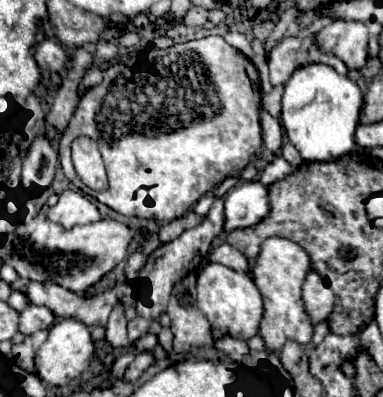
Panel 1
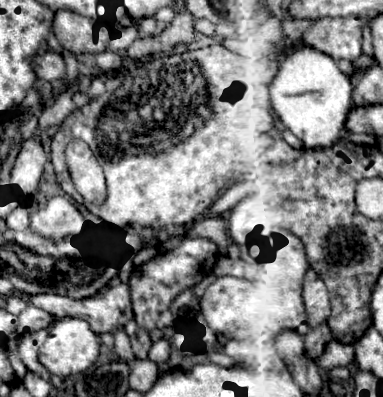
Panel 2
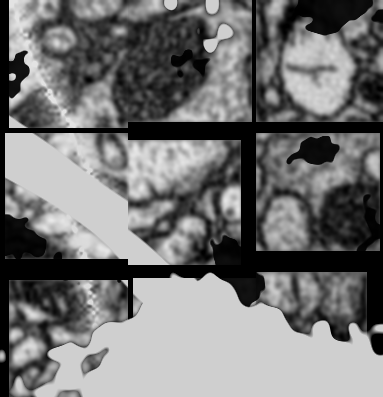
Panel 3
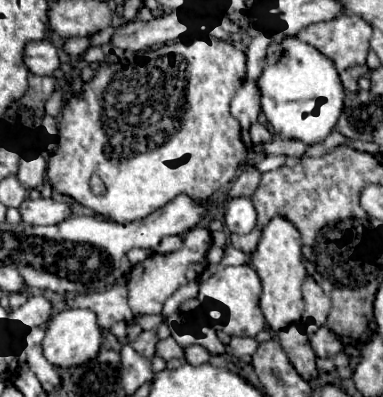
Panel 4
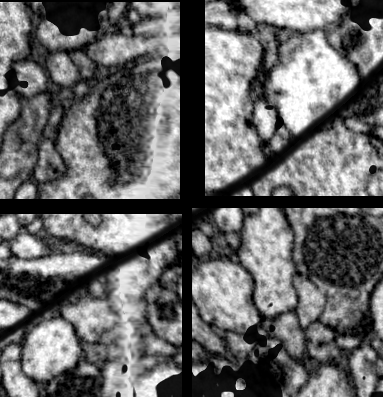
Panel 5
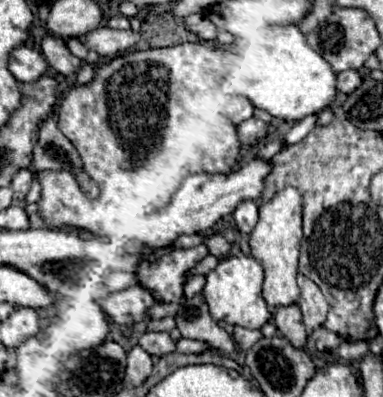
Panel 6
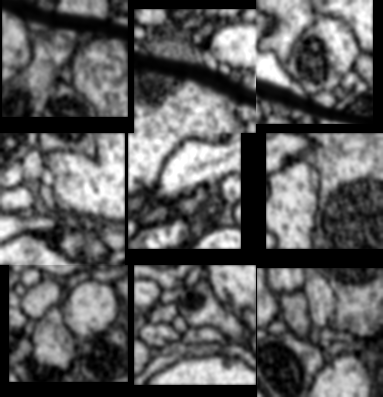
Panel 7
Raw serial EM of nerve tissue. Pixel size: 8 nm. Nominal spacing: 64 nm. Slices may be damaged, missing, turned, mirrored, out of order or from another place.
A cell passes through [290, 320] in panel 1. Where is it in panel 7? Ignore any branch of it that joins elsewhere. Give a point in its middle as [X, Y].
[290, 212]

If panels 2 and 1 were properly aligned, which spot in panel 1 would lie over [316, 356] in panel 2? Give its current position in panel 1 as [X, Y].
[316, 353]

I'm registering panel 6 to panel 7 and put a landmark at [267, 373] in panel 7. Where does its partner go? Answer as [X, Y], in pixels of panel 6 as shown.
[259, 372]

